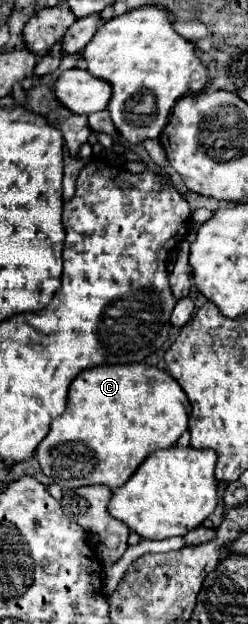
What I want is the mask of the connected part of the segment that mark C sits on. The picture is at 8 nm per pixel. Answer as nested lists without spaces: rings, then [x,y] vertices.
[[[107,364],[83,370],[69,388],[65,412],[51,422],[47,438],[37,446],[37,460],[45,476],[63,490],[105,484],[111,490],[121,488],[139,464],[159,448],[171,448],[187,430],[191,418],[191,402],[179,382],[165,370],[149,364]]]

